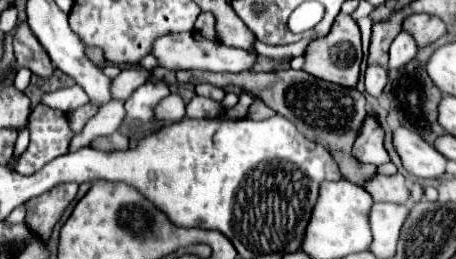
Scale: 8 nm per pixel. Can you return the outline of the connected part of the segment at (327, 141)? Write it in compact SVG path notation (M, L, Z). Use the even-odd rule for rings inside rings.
M178 70L176 72L178 82L186 84L202 84L208 82L212 86L224 88L224 86L240 86L242 90L258 96L268 104L274 112L282 114L294 126L310 140L326 146L330 154L338 160L340 172L346 180L364 186L368 180L372 180L378 174L378 168L374 166L364 166L358 160L350 156L350 148L358 136L358 130L362 126L362 120L366 116L366 100L364 94L358 92L356 88L344 88L338 84L330 84L324 80L318 80L310 74L304 72L294 72L290 70L278 70L278 72L268 72L268 74L254 74L254 72L240 72L240 74L214 74L206 70Z

